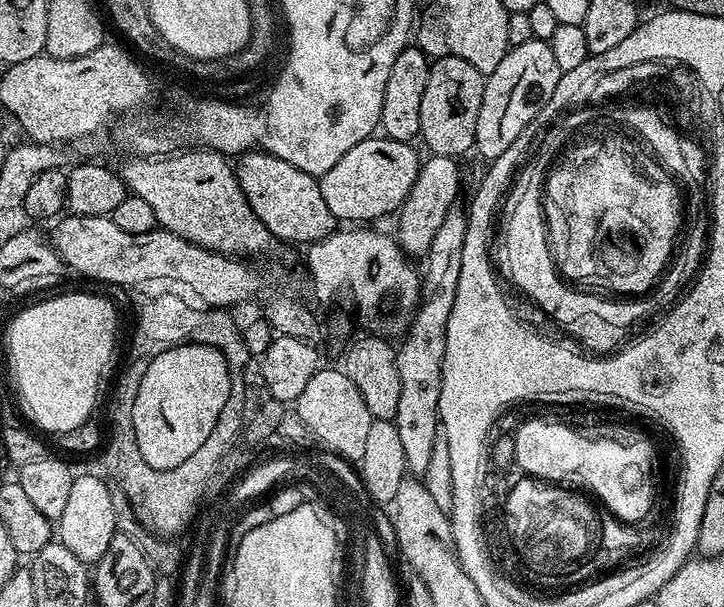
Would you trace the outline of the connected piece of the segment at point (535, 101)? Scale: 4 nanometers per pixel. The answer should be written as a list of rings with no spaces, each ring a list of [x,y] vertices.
[[[547,40],[522,42],[522,46],[511,46],[507,54],[498,62],[498,70],[487,73],[482,94],[482,110],[478,110],[476,123],[475,151],[491,162],[526,130],[526,126],[550,102],[554,86],[558,86],[561,71],[554,59],[554,50]]]

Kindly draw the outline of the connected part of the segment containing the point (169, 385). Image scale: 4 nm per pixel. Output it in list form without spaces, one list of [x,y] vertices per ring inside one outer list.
[[[183,344],[149,362],[139,373],[140,385],[136,397],[130,400],[134,410],[134,438],[138,438],[139,448],[144,448],[144,457],[158,464],[175,458],[181,460],[208,436],[212,420],[222,414],[224,392],[230,391],[230,376],[224,376],[227,369],[224,355],[205,344]]]

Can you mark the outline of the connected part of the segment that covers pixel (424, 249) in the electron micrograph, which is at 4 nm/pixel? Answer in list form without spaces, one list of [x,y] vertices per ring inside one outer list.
[[[429,155],[421,163],[418,178],[414,178],[414,186],[410,186],[410,194],[406,194],[406,202],[401,206],[395,217],[395,235],[401,248],[413,258],[423,258],[428,255],[430,242],[434,242],[434,234],[442,226],[446,218],[446,210],[457,203],[456,194],[460,190],[460,168],[451,156]]]

